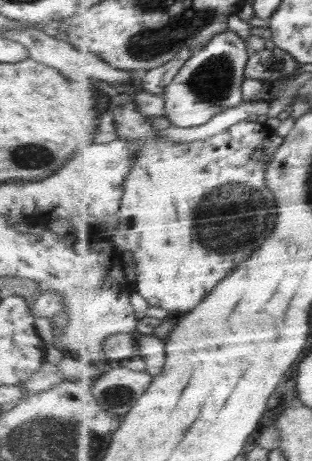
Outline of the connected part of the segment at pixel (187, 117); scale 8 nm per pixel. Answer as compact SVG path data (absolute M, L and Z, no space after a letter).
M229 29L212 43L197 51L183 66L174 82L166 89L167 116L170 126L197 127L210 123L223 112L244 104L245 72L249 62L249 48L241 36Z

